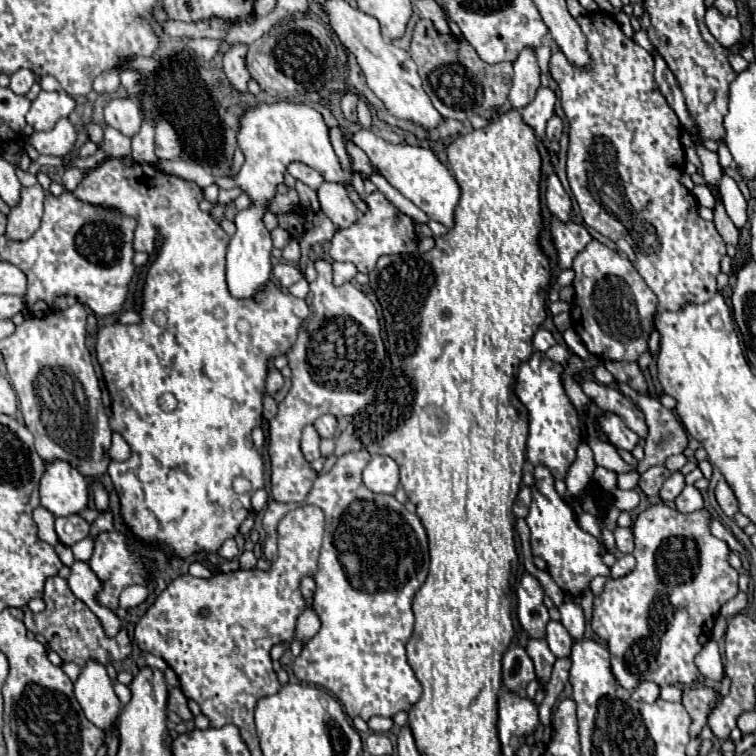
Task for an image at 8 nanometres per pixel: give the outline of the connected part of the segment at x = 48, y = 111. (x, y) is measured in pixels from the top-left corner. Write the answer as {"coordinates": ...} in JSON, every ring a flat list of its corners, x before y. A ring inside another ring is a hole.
{"coordinates":[[40,90,38,98,30,106,30,112,26,114,26,122,34,130,52,130,60,118,66,118,74,112,74,106,76,106,74,98,64,90,60,92]]}

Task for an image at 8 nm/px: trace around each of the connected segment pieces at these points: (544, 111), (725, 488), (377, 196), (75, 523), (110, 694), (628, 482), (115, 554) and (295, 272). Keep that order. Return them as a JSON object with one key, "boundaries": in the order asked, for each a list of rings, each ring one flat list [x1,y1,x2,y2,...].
{"boundaries":[[[540,86,536,90,536,98,520,110,524,122,534,128,540,142,542,136,546,136,546,122,554,114,554,102,556,102,556,94,548,86]],[[720,480,720,482,718,482,718,486,716,486,716,490,714,490,714,496,716,496,716,500,718,500,718,504,720,504,720,508,724,510,726,516,732,518,732,516,738,512,736,496,734,496,734,492,732,492,732,488,728,486,726,480]],[[380,190,366,194,364,202,368,206,366,214,360,214,354,226,348,226,346,230,336,230,330,246,330,256,338,262,352,262,358,268,358,272,368,274,376,266,378,258,384,254,414,252,418,238,414,232,414,220,402,214]],[[72,514,70,518,56,518,54,524,56,524,58,540,64,546,74,546,74,542,86,538,86,534,90,532,90,524,78,514]],[[90,660,82,668,80,678,74,682,74,696,94,726,98,726,102,732,112,730,120,714,120,700,114,694,112,680,102,664]],[[630,470,630,472,618,476,618,488,632,490,632,488,636,488,636,484,638,484,638,472,636,470]],[[106,532,98,536,88,564,102,582,102,590,96,598,110,610,118,608,118,596,122,588,130,584,146,584,142,564,134,560,134,556,128,552,126,538,118,532]],[[280,262,272,268,274,274,274,282,278,282,284,288,290,288,294,282,298,282,302,278,302,270,296,264,288,264,288,262]]]}

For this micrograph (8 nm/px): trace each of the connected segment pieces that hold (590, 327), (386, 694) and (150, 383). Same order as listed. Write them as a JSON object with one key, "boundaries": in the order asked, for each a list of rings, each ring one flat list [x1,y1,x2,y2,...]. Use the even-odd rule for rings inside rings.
{"boundaries":[[[592,240,574,258,574,306,570,310,572,328,582,338,590,354,602,360,634,362,648,348,658,308,656,294,648,288,632,262,616,250]],[[366,450,344,454,326,476,316,478,308,498,304,500,304,504,322,508,326,516,324,546,320,548,318,570,314,574,314,610,320,616,322,626,294,660,294,674,298,680,330,690,350,718,360,716,366,722,372,716,394,716,400,710,408,712,422,696,422,684,406,662,404,644,414,626,414,584,424,584,430,564,428,538,420,518,414,512,408,512,394,496,380,496,364,486,362,470,368,460,370,454]],[[106,158,104,162,100,162,96,168,88,170,84,180,78,184,78,188,72,192,78,200,82,202,90,202,92,206,110,206,112,210,122,210,122,214,136,218,138,226,134,230,134,250,136,252,146,252,150,256,154,256,150,270,146,274,146,282,144,282,144,290,142,290,142,310,140,310,140,318,142,322,138,324,110,324,110,326,102,326,98,330,98,342,96,342,96,356,98,356,98,364,102,368,104,374,104,382,106,388,110,392,112,398,112,416,110,416,110,428,118,434,122,434,122,438,130,444,132,454,128,460,124,462,110,462,108,466,108,474,112,478,112,484,118,492,120,498,120,514,122,514,122,522,128,526,130,534,142,542,142,544,164,544,174,556,182,556,188,558,196,552,206,552,206,554,216,554,220,550,220,546,224,544,224,540,234,538,238,534,240,524,246,520,246,516,250,514,250,492,248,494,236,494,232,488,232,482,236,476,244,476,246,480,250,480,252,490,256,492,258,488,264,488,264,462,260,458,260,454,256,452,254,444,252,444,252,430,256,426,260,426,262,422,262,398,266,392,266,372,268,372,268,358,278,356,278,354,286,354,290,350,290,346,296,340,298,328,304,322,304,318,308,316,308,304,296,296,292,296,290,292,284,292,278,284,268,282,254,298,242,300,242,298,234,298,226,286,226,270,224,270,224,258,226,258,226,248,228,248,228,234,220,228,218,222,214,222,214,218,200,210,200,202,204,200,202,188,186,178,178,178,174,174,168,174,164,170,160,170,154,164,140,164,140,162,132,162,132,164,124,164,124,160,120,158],[164,392,172,392,178,400,178,406,174,412,164,412,158,406,158,396]]]}

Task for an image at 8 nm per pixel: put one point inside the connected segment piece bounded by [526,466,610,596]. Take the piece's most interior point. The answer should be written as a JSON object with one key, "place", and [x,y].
{"place":[572,556]}

